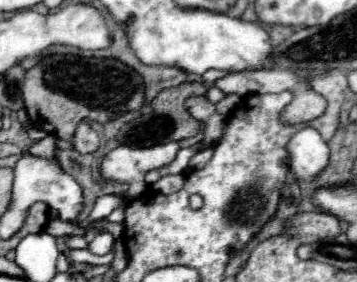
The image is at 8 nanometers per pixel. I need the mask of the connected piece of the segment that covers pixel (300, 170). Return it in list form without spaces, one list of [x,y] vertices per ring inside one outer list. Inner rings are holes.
[[[312,126],[298,130],[286,150],[290,154],[290,168],[298,180],[316,178],[328,164],[328,144]]]

